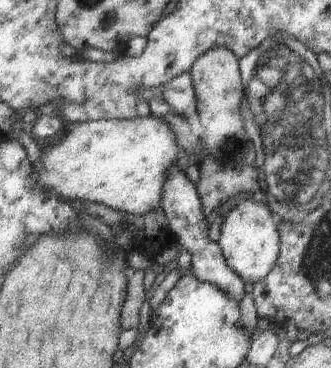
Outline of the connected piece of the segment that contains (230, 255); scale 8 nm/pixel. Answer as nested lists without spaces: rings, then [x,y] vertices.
[[[253,198],[242,200],[224,218],[221,240],[218,242],[225,258],[236,274],[253,285],[269,276],[276,266],[281,253],[280,229],[273,220],[272,212],[267,204],[257,202]]]

